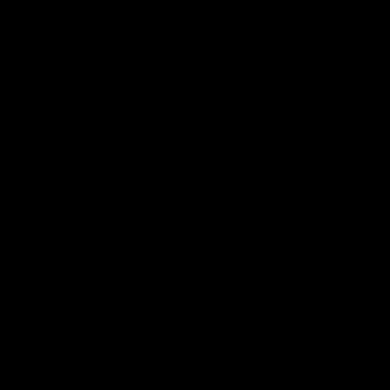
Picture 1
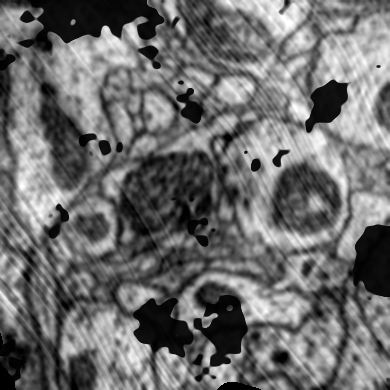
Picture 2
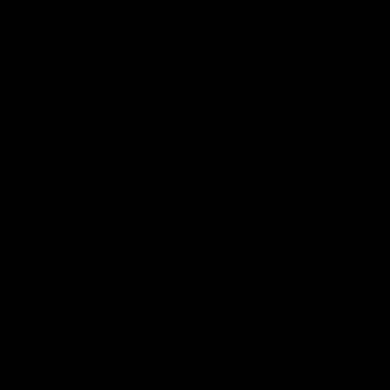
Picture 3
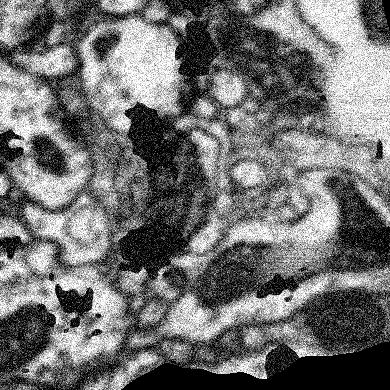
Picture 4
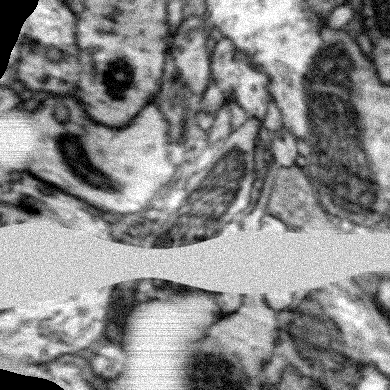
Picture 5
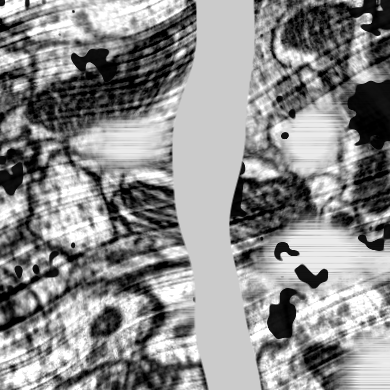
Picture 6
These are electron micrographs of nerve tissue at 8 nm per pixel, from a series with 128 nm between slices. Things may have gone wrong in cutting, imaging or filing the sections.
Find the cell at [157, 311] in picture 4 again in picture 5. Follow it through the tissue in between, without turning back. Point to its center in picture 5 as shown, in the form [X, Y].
[111, 360]

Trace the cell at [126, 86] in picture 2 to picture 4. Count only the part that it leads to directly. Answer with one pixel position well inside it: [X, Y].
[296, 198]

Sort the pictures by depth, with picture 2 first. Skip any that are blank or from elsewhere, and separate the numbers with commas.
2, 4, 6, 5

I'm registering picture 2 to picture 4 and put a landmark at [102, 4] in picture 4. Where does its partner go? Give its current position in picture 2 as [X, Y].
[363, 196]

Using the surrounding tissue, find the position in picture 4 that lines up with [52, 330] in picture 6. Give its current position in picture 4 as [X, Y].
[23, 75]

